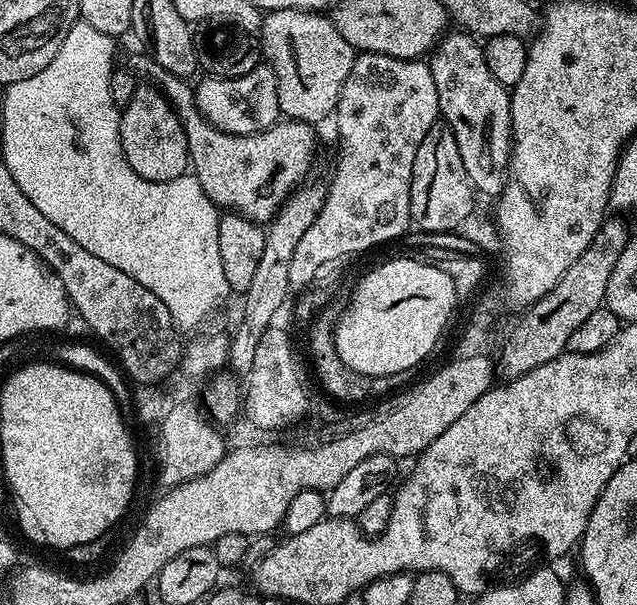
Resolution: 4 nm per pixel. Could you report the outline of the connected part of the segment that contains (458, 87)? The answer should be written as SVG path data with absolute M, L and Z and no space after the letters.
M455 29L440 39L430 54L429 65L437 88L442 122L447 123L449 129L453 129L453 137L457 137L457 149L461 149L461 161L465 165L465 173L469 173L472 187L480 196L498 197L507 183L507 166L511 160L511 97L508 88L502 87L493 73L489 73L483 49L484 44L474 34Z

